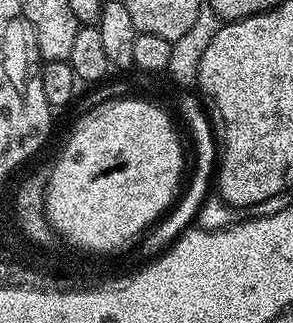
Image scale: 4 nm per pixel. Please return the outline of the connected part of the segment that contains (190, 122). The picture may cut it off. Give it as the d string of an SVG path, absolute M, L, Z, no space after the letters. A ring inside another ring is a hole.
M184 92L181 94L184 95L180 98L180 118L184 121L185 128L188 129L190 138L194 144L196 158L194 160L194 168L192 170L189 186L187 183L187 185L183 187L182 193L175 199L171 209L151 227L150 233L143 239L143 241L145 240L145 259L148 260L157 257L161 252L167 250L185 230L193 225L194 219L199 215L201 203L203 203L204 199L209 195L218 158L215 134L212 131L211 119L203 106L203 101L200 96L194 92Z

